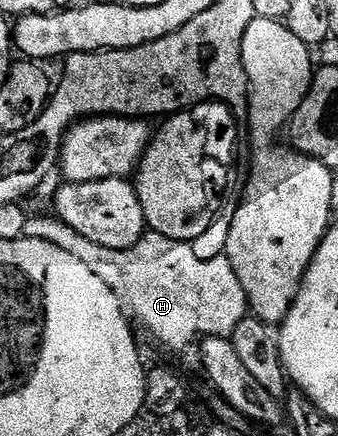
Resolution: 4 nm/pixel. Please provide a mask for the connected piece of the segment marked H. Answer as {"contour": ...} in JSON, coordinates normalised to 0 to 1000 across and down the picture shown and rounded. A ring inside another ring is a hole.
{"contour":[[[145,493],[95,498],[71,539],[154,555],[154,564],[178,564],[178,573],[237,592],[343,674],[370,722],[388,736],[411,734],[491,798],[550,798],[574,778],[615,771],[689,773],[698,748],[734,720],[728,667],[666,585],[595,596],[559,557],[447,530],[385,569],[331,573],[260,555],[249,537],[225,537],[169,493]]]}

